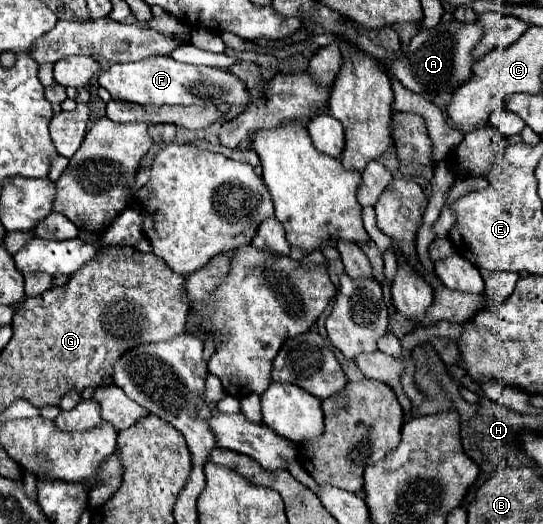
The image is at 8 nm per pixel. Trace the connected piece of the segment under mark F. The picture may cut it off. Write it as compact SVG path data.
M151 56L145 60L137 60L137 62L127 62L127 64L113 64L109 70L99 74L99 86L103 86L113 100L125 100L125 102L133 102L133 104L143 104L143 106L163 106L163 104L181 104L181 106L191 106L191 104L199 104L199 106L207 106L207 104L223 104L227 102L229 106L247 106L251 100L251 94L247 90L247 86L233 76L227 70L219 70L219 68L209 68L209 66L195 66L195 64L183 64L173 60L171 56Z

